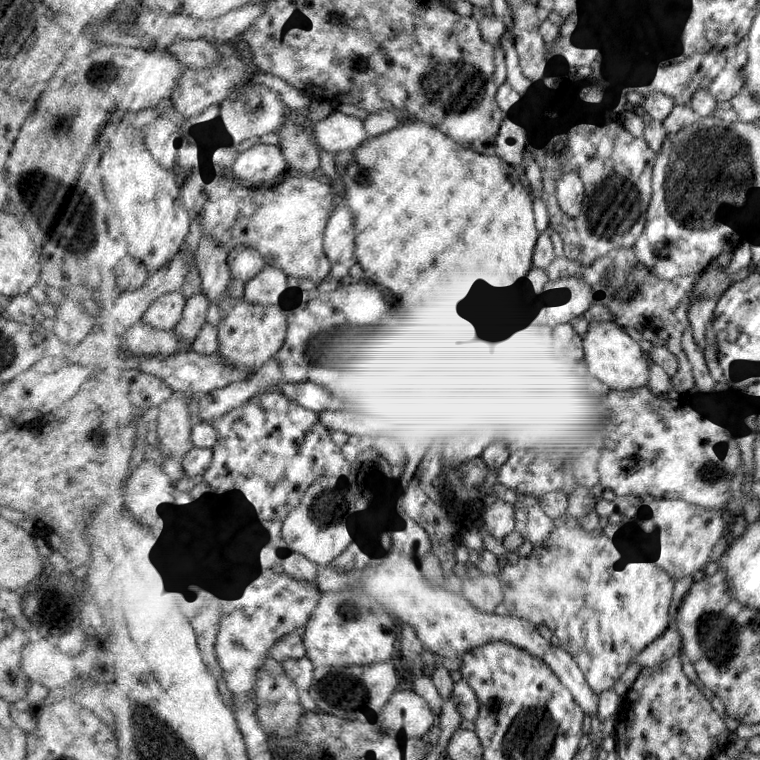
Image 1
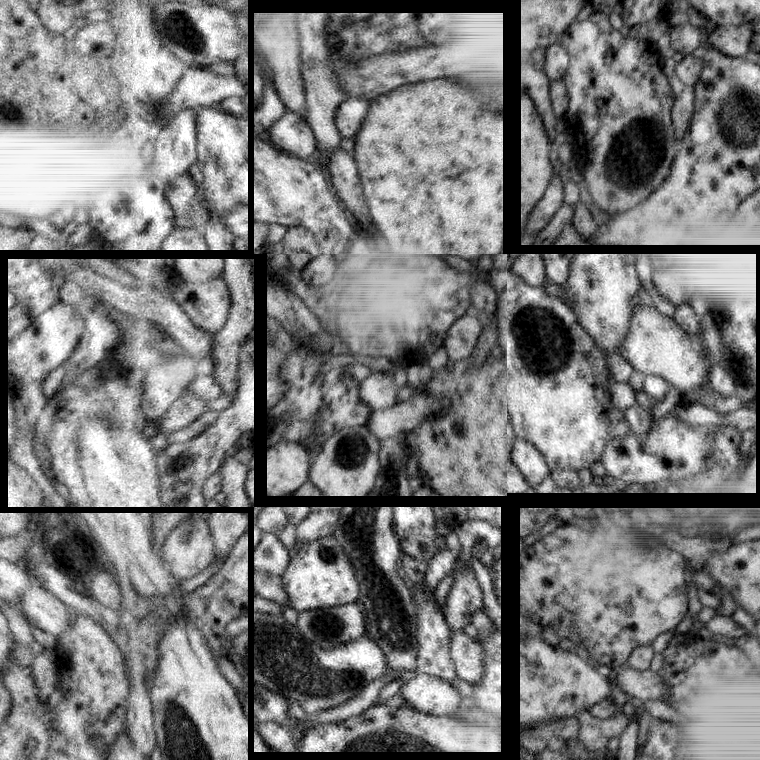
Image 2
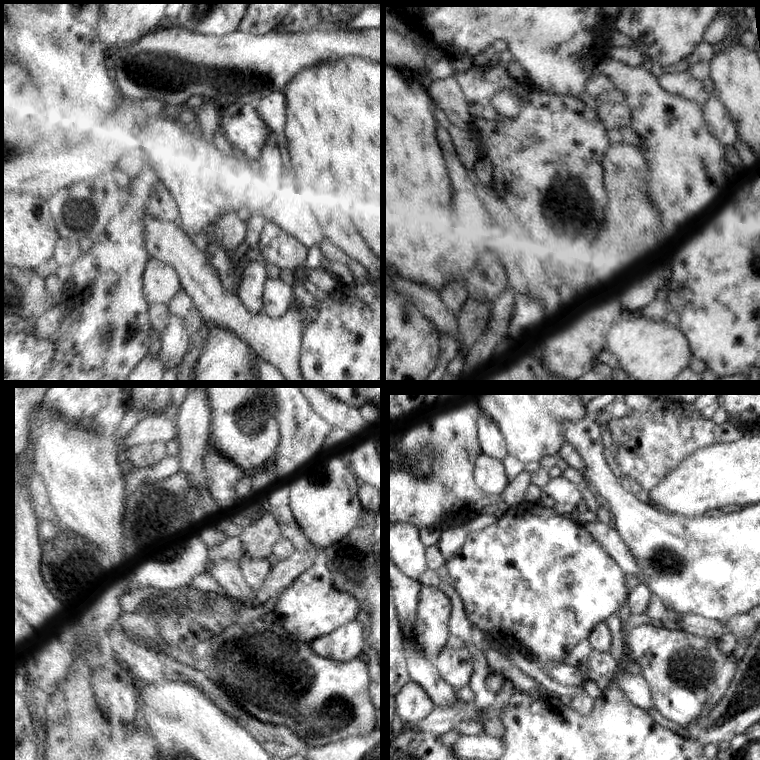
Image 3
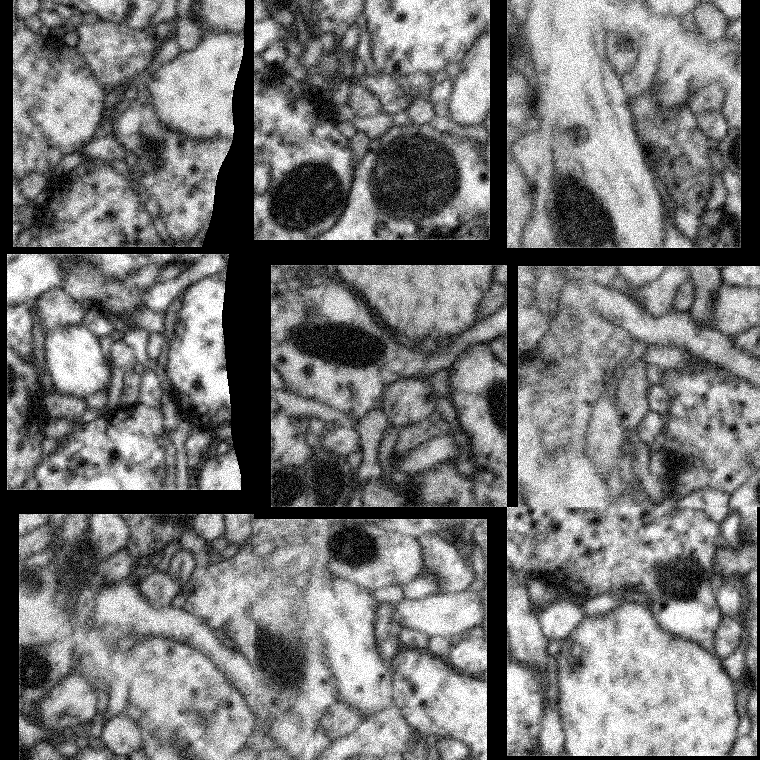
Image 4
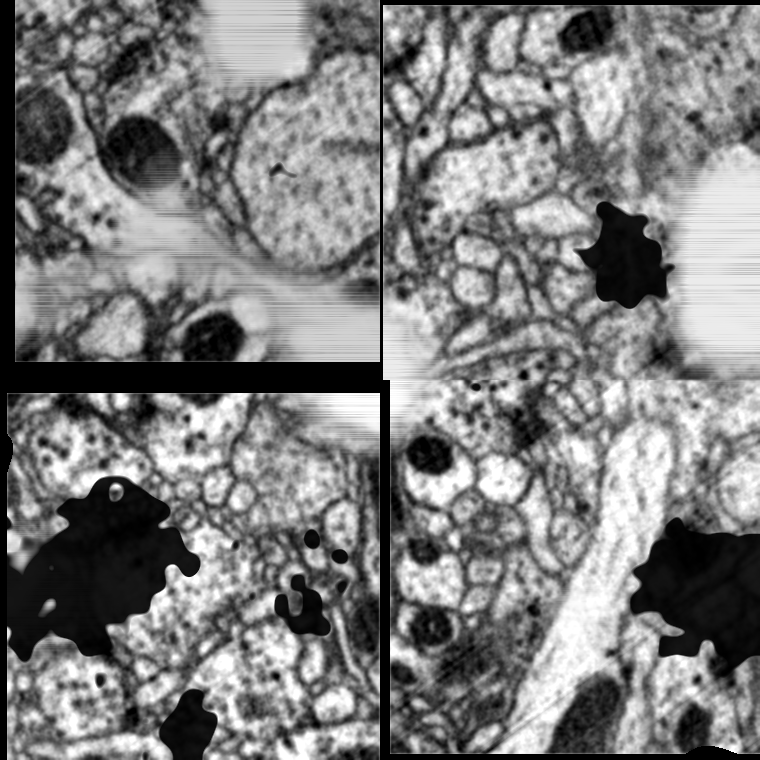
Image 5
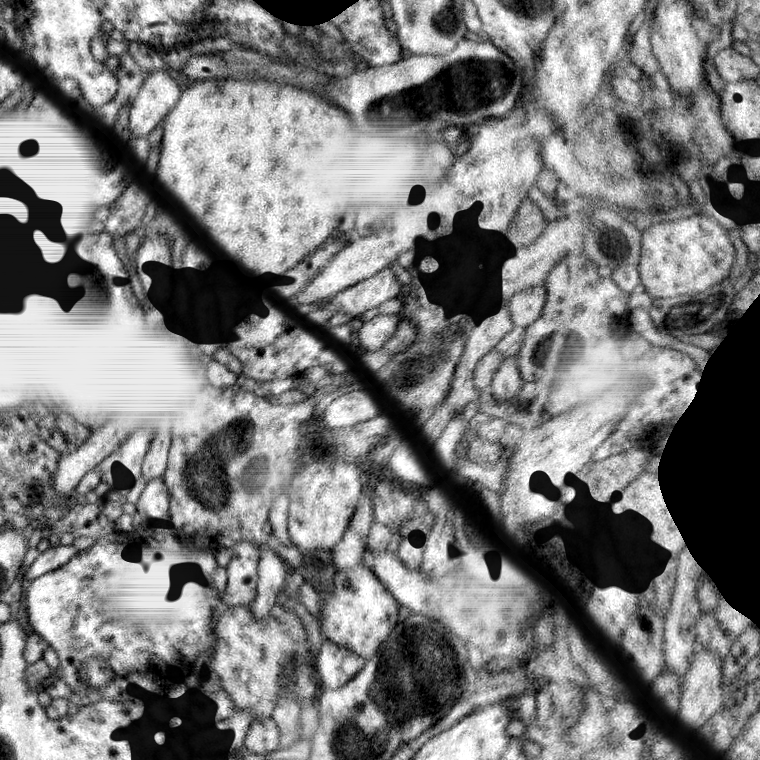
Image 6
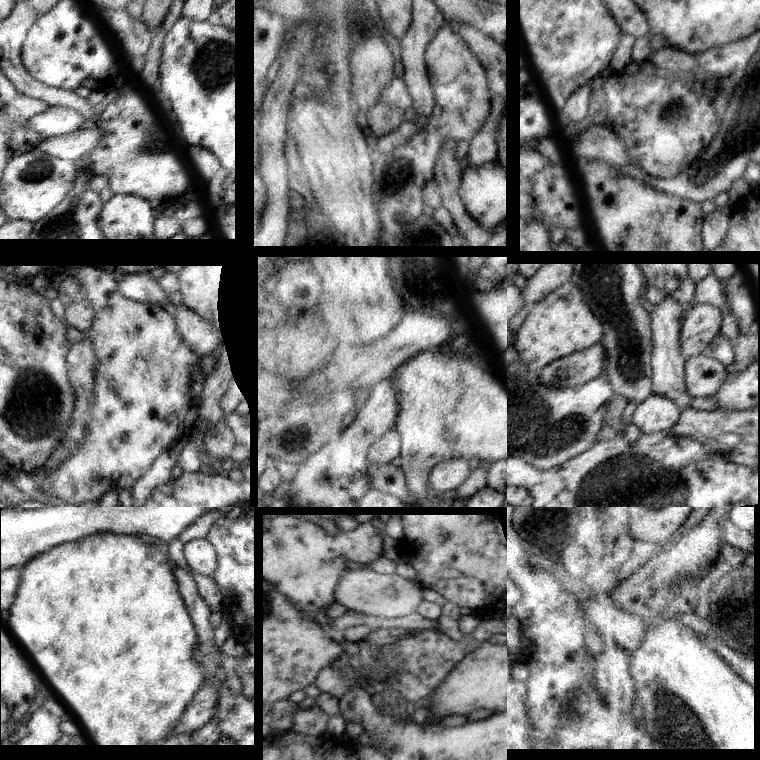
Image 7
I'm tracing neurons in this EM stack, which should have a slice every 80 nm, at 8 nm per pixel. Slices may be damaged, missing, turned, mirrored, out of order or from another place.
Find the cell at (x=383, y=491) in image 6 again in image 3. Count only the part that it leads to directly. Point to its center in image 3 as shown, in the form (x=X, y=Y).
(x=259, y=540)

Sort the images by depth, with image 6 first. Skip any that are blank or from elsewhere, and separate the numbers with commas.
6, 3, 7, 2, 5, 4, 1

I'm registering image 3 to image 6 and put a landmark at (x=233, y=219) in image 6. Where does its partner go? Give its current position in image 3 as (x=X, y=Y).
(x=374, y=183)

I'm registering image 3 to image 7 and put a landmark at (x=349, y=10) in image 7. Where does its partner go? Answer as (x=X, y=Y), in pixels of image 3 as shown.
(x=128, y=339)

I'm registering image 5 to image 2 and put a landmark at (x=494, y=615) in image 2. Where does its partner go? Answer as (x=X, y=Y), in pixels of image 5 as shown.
(x=274, y=624)

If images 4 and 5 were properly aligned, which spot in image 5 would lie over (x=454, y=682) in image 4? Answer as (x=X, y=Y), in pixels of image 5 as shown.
(x=488, y=153)

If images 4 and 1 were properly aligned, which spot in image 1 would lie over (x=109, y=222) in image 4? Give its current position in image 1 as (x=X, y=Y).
(x=677, y=721)

